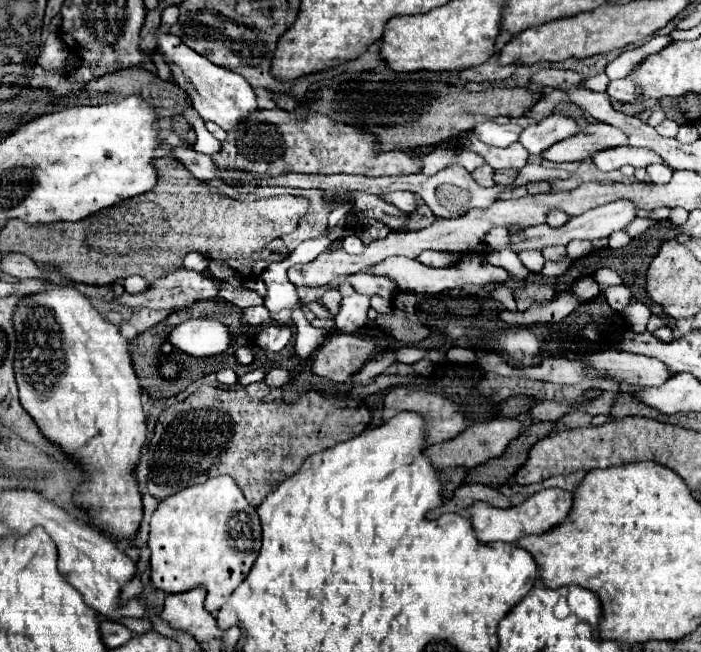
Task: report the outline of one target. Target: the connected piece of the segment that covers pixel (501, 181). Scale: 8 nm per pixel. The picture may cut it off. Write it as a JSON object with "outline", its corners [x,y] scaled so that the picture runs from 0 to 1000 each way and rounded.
{"outline":[[[726,259],[703,262],[703,278],[706,278],[706,284],[723,287],[723,284],[729,284],[729,281],[735,278],[735,271],[738,271],[738,265],[735,265],[735,262],[726,262]]]}

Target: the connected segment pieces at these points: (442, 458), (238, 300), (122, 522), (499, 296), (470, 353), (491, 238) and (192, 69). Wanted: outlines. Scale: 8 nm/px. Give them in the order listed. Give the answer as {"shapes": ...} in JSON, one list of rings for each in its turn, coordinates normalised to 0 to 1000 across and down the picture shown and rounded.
{"shapes":[[[[706,643],[706,646],[695,646],[695,649],[678,649],[678,652],[669,652],[652,670],[609,686],[606,698],[612,701],[615,713],[623,722],[635,719],[635,716],[680,716],[703,701],[712,701],[720,692],[720,686],[726,683],[726,676],[743,664],[743,658],[746,658],[746,652],[738,643]]],[[[327,434],[315,437],[312,456],[318,462],[341,471],[341,474],[350,474],[350,471],[358,471],[358,468],[375,468],[375,459],[364,446],[358,446],[352,440],[344,443],[344,440],[335,440],[335,437],[327,437]]],[[[64,434],[64,440],[64,449],[30,459],[19,486],[24,505],[21,578],[27,590],[27,612],[33,627],[50,643],[56,661],[61,661],[61,670],[81,683],[93,698],[101,698],[101,704],[113,704],[113,710],[118,710],[121,741],[113,753],[107,753],[107,775],[124,787],[133,805],[164,824],[164,830],[193,836],[193,821],[204,796],[193,716],[210,676],[210,649],[204,637],[198,581],[181,538],[184,526],[170,511],[170,502],[136,477],[130,462],[107,437]]],[[[709,437],[709,443],[700,449],[700,456],[706,456],[709,462],[715,462],[726,477],[738,477],[738,468],[735,468],[735,456],[726,443],[720,443],[718,437]]],[[[643,532],[638,538],[638,551],[646,557],[675,557],[678,554],[678,538],[666,532]]],[[[709,348],[709,351],[703,351],[703,354],[692,363],[692,370],[698,370],[698,376],[706,379],[706,382],[718,382],[718,379],[726,376],[726,354]]],[[[233,41],[224,44],[224,78],[233,84],[233,94],[241,100],[247,124],[264,140],[264,146],[270,146],[272,161],[292,186],[304,186],[321,201],[327,201],[350,176],[369,167],[364,140],[344,115],[335,115],[318,103],[307,103],[298,90],[290,90],[290,84],[272,78],[264,66],[258,66],[255,57],[238,51]]]]}

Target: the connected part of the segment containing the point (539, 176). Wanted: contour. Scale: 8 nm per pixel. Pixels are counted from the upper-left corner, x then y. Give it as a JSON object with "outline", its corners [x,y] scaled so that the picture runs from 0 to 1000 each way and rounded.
{"outline":[[[749,253],[738,271],[738,287],[749,284],[755,278],[789,278],[789,275],[809,275],[815,271],[812,262],[803,259],[777,259],[772,253]]]}

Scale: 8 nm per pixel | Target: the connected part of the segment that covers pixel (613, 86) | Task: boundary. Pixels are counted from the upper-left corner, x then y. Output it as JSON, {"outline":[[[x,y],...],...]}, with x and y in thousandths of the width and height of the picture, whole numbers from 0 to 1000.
{"outline":[[[892,118],[892,121],[880,121],[872,124],[866,133],[866,143],[874,155],[886,155],[886,158],[900,158],[909,155],[914,149],[914,133],[906,121]]]}

